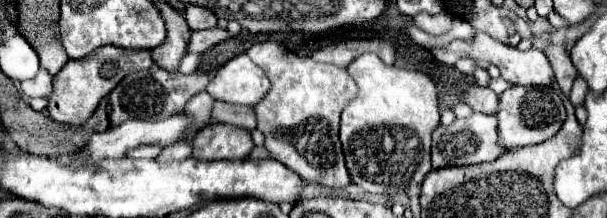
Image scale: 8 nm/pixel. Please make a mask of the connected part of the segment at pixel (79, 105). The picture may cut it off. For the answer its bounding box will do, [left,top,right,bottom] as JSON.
[47,46,153,124]

